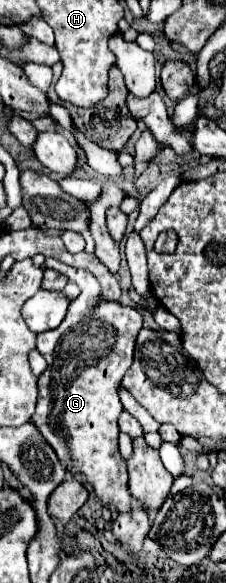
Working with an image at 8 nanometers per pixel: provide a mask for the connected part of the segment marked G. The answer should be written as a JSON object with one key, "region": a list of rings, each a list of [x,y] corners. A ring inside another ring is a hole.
{"region":[[[53,257],[45,259],[45,267],[53,267],[67,275],[69,281],[75,281],[81,295],[69,307],[65,321],[57,329],[45,331],[37,337],[41,355],[47,359],[49,367],[39,377],[39,403],[31,419],[57,451],[61,463],[65,463],[73,475],[83,475],[83,481],[93,487],[103,507],[119,513],[131,511],[133,497],[127,485],[127,463],[117,447],[117,421],[123,411],[119,385],[133,363],[135,339],[143,327],[141,313],[119,301],[101,301],[99,281],[83,269],[69,267]]]}

